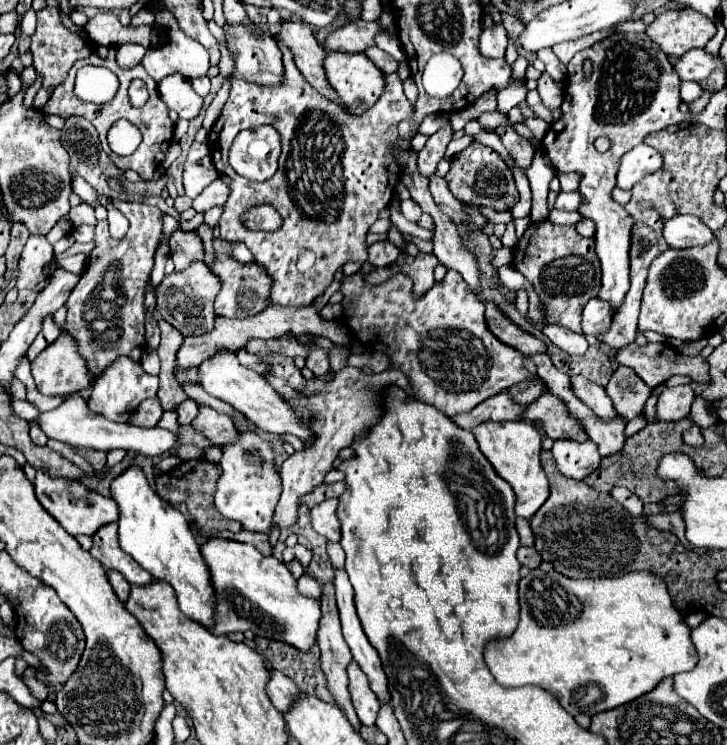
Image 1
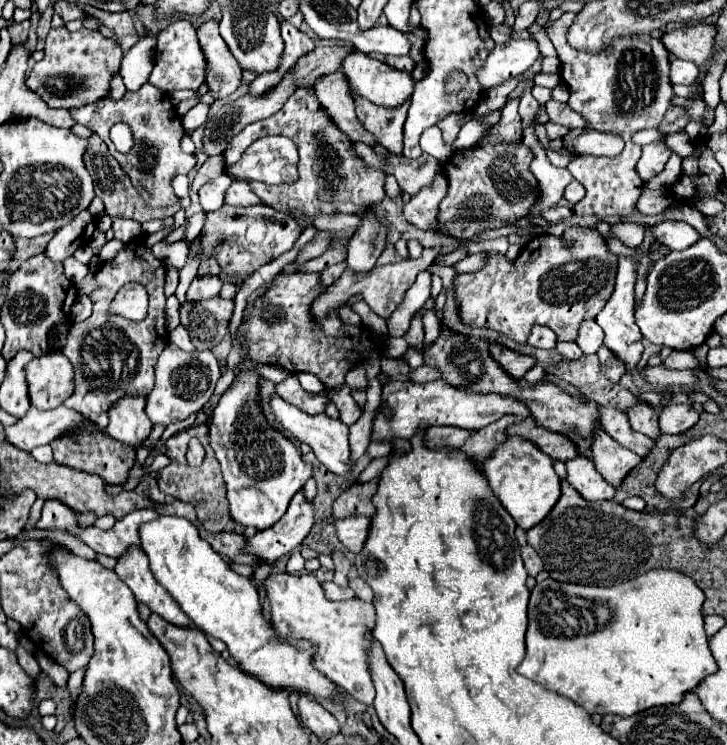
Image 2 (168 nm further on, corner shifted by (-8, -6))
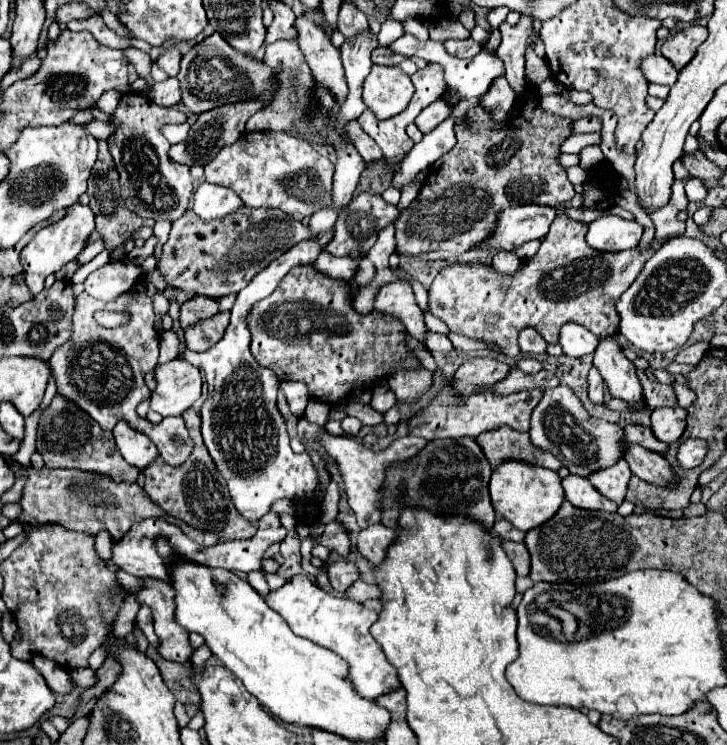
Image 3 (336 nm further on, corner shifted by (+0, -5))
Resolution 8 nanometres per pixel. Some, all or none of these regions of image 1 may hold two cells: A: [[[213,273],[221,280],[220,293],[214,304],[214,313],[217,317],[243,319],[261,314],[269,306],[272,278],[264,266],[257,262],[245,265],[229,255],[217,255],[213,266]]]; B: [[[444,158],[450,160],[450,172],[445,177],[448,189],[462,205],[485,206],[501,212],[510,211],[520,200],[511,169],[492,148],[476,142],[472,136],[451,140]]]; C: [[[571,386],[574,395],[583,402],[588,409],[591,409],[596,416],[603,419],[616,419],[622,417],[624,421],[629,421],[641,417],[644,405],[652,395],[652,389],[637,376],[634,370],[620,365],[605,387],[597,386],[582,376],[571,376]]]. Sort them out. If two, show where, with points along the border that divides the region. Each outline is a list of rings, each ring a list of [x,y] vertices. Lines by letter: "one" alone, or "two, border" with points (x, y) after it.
A: one
B: two, border (475, 141), (458, 151), (450, 160)
C: two, border (605, 387), (613, 408), (619, 416)

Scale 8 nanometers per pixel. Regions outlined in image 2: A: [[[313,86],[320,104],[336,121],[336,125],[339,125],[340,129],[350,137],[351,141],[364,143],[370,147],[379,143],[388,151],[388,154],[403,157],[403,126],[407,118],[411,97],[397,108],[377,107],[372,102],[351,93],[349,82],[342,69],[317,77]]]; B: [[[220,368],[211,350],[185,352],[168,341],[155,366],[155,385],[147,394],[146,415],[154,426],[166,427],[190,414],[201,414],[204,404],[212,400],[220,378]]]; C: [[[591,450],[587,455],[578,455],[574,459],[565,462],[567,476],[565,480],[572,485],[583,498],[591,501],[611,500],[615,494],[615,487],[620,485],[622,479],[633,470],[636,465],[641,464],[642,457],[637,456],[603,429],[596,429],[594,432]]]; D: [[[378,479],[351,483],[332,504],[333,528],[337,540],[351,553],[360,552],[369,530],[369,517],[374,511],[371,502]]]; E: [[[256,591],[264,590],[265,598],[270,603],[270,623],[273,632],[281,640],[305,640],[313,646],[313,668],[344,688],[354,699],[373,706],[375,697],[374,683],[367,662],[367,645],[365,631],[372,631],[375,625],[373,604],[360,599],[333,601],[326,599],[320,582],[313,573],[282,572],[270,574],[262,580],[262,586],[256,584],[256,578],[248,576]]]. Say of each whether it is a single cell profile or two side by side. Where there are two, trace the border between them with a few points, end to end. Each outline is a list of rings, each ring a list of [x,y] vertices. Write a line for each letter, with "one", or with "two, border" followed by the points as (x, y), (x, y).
A: two, border (353, 95), (352, 98), (356, 106), (355, 114), (377, 142)
B: one
C: two, border (589, 453), (595, 468), (614, 487)
D: two, border (368, 517), (360, 514), (348, 514), (335, 519)
E: one

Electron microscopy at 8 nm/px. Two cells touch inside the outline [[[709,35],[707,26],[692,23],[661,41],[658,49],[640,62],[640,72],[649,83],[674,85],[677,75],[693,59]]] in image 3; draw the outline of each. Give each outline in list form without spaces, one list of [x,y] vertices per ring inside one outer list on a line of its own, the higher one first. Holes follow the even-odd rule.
[[[692,23],[678,33],[674,33],[658,45],[658,51],[671,65],[680,71],[693,59],[698,47],[709,35],[707,26]]]
[[[658,50],[641,59],[640,72],[649,83],[668,86],[668,88],[674,85],[679,73]]]

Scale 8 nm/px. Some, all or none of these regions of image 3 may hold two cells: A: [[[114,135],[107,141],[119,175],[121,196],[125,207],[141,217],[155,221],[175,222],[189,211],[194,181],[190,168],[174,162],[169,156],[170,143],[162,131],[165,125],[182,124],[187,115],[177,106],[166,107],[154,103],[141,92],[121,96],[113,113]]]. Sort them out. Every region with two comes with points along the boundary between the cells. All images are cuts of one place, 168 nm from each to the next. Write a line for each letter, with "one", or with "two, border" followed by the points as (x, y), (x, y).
A: one

